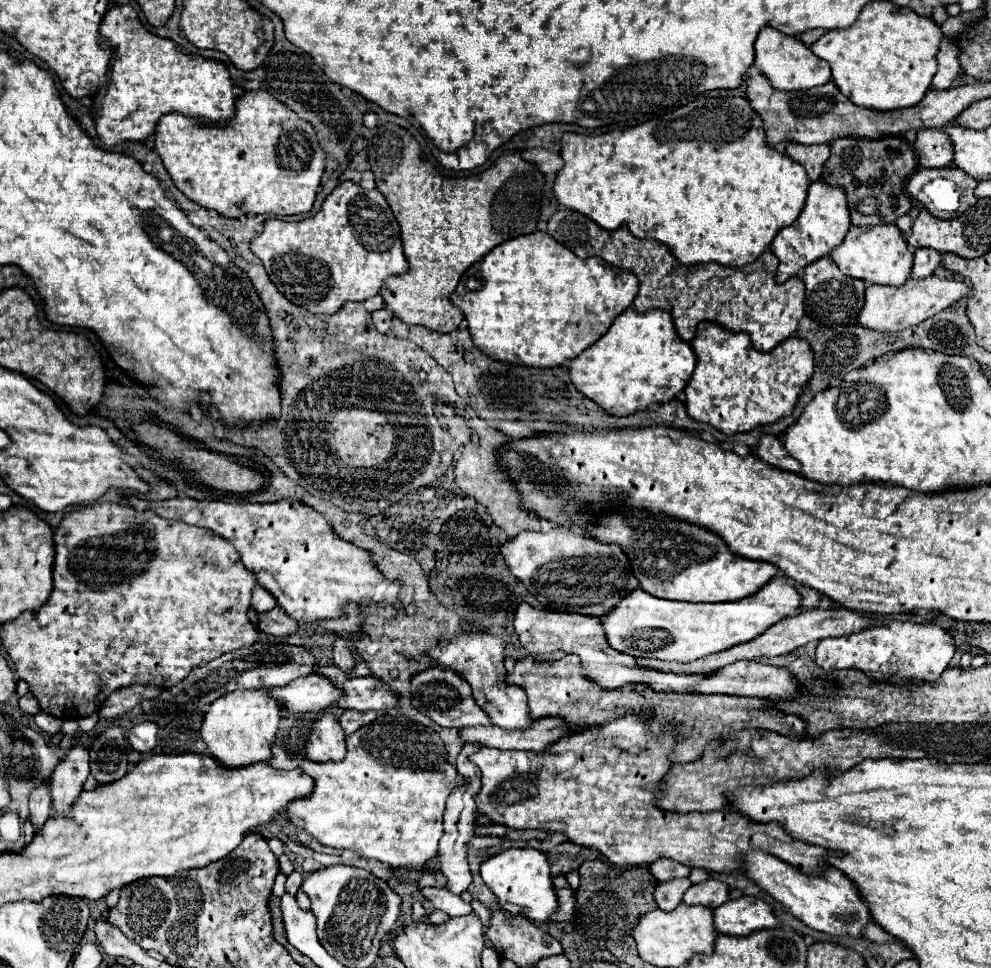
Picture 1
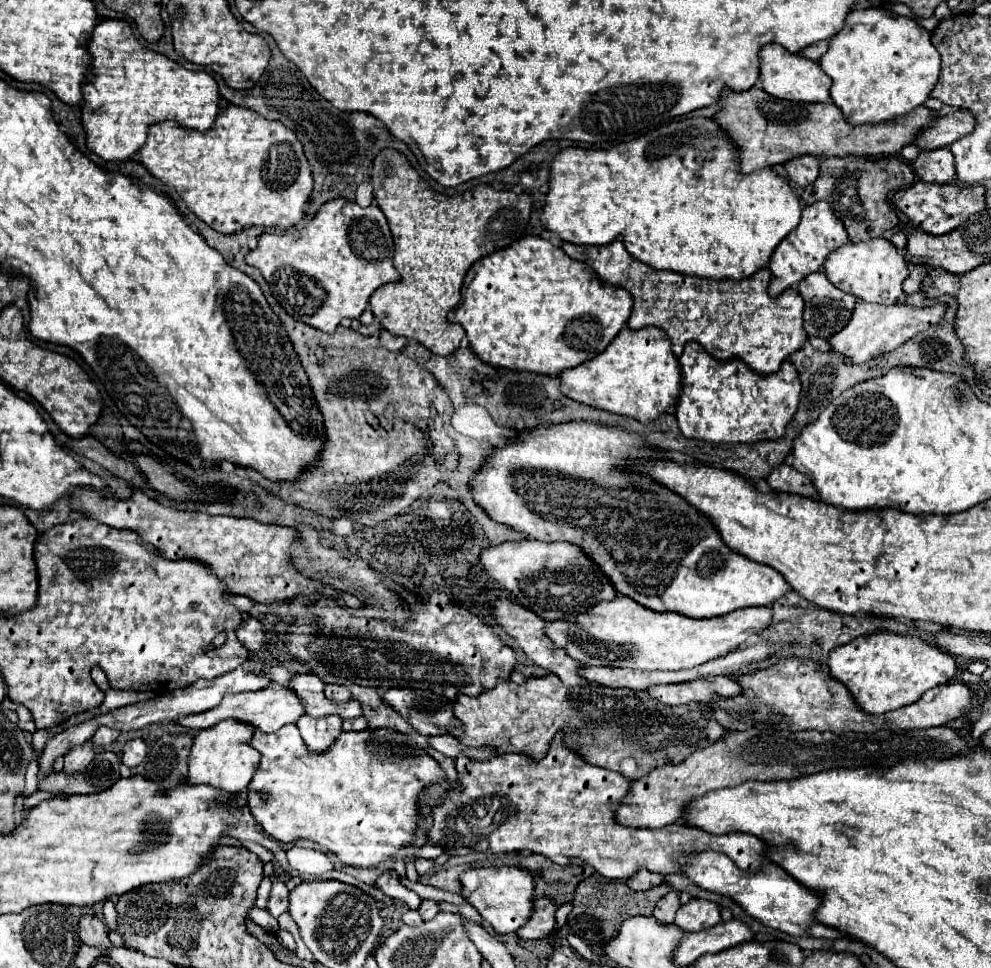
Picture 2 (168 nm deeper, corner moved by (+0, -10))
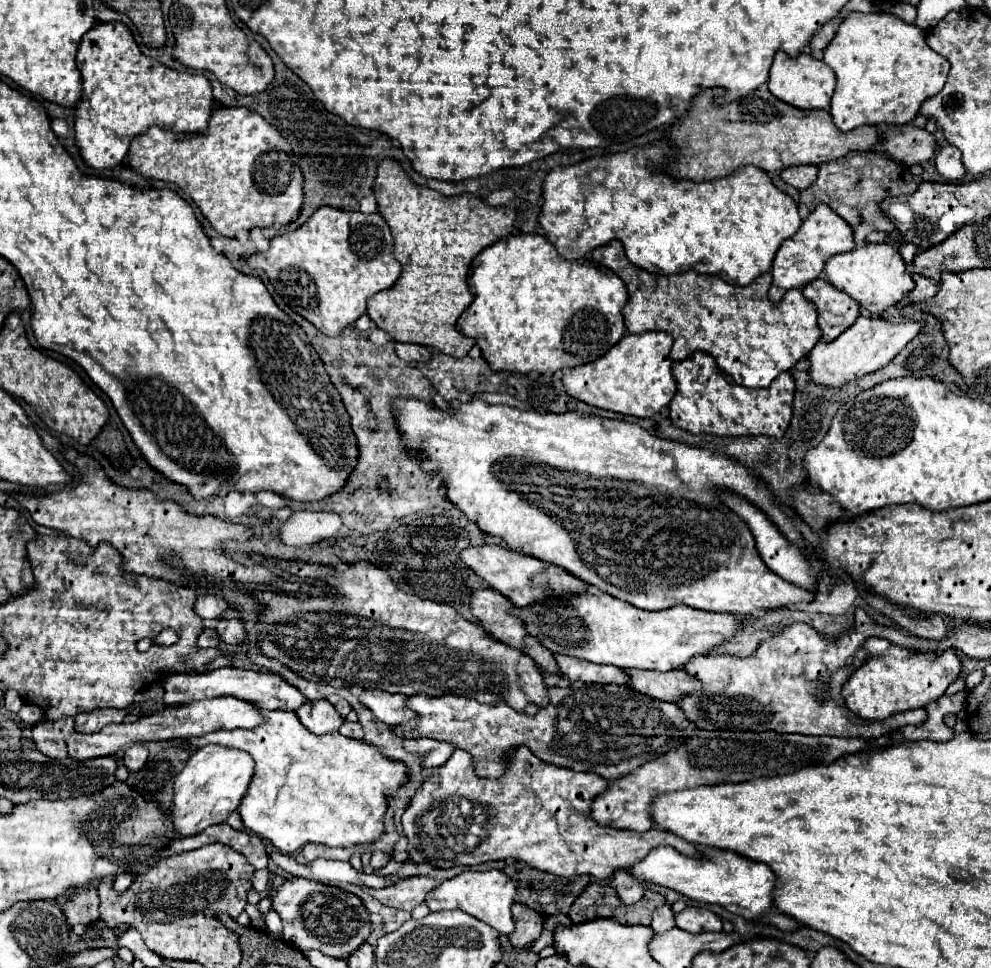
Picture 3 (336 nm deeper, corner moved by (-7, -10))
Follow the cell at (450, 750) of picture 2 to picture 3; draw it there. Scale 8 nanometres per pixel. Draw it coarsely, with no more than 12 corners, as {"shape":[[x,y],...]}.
{"shape":[[410,738],[404,748],[424,756],[424,768],[442,766],[456,750],[448,742]]}

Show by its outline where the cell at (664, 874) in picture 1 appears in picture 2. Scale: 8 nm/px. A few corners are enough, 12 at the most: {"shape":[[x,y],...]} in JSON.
{"shape":[[649,870],[635,872],[627,882],[631,890],[649,890],[663,876]]}

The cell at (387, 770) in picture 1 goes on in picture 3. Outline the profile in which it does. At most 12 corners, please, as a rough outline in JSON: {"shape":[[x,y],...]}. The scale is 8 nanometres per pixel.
{"shape":[[294,712],[188,738],[246,750],[244,826],[284,854],[380,840],[404,762]]}

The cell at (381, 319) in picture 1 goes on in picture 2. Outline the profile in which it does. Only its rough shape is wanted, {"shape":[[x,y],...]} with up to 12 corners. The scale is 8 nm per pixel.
{"shape":[[381,330],[379,342],[391,352],[401,352],[407,338]]}

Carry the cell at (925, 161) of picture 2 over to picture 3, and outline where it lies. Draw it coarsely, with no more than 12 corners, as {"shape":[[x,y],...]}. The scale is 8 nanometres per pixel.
{"shape":[[956,146],[936,154],[936,172],[944,180],[960,180],[966,170]]}

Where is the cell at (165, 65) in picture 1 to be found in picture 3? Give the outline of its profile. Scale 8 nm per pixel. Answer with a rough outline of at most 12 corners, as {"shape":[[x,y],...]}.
{"shape":[[124,22],[76,56],[76,144],[114,168],[158,126],[204,132],[212,86],[144,56]]}

